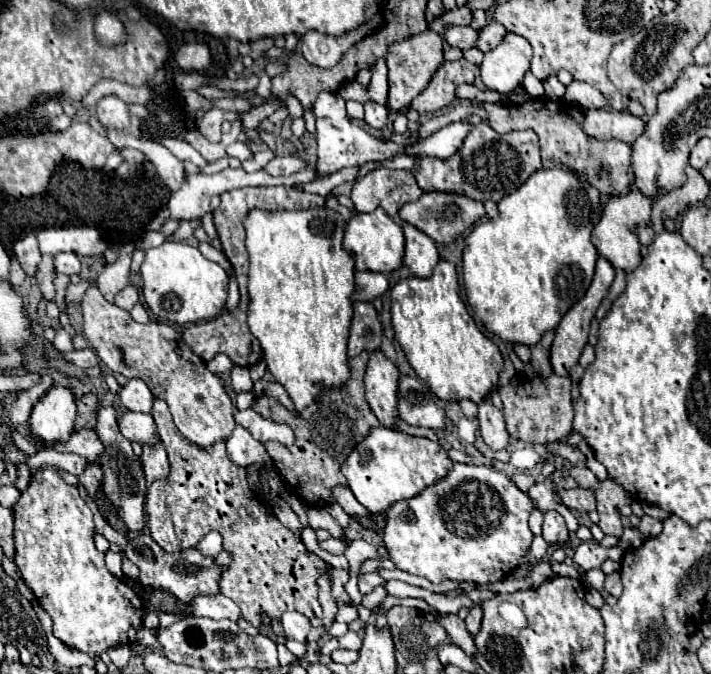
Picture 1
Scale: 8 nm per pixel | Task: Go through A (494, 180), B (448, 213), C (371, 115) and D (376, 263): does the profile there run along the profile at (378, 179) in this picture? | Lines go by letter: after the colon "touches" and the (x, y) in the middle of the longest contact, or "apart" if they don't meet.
A: touches (417, 182)
B: touches (408, 202)
C: apart
D: touches (374, 209)

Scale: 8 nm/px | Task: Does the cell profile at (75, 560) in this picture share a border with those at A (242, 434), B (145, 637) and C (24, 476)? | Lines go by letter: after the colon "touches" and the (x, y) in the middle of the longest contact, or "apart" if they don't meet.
A: apart
B: touches (136, 633)
C: touches (27, 486)

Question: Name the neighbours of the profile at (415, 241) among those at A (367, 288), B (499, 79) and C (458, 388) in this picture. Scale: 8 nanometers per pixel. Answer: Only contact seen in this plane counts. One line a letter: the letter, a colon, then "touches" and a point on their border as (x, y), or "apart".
A: apart
B: apart
C: touches (425, 277)

